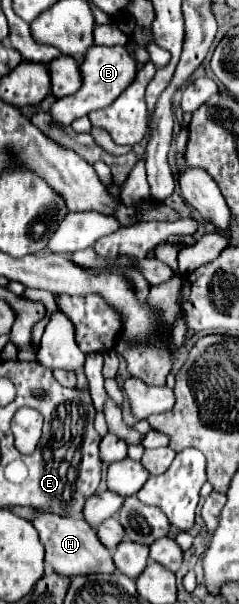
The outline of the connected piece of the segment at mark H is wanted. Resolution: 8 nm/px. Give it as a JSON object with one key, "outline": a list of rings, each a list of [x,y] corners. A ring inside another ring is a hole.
{"outline":[[[39,513],[37,519],[33,521],[33,527],[39,531],[41,543],[45,547],[45,561],[53,567],[57,575],[73,579],[77,575],[93,575],[93,571],[117,573],[117,567],[113,563],[113,553],[99,543],[95,529],[89,523],[85,523],[85,519]]]}

